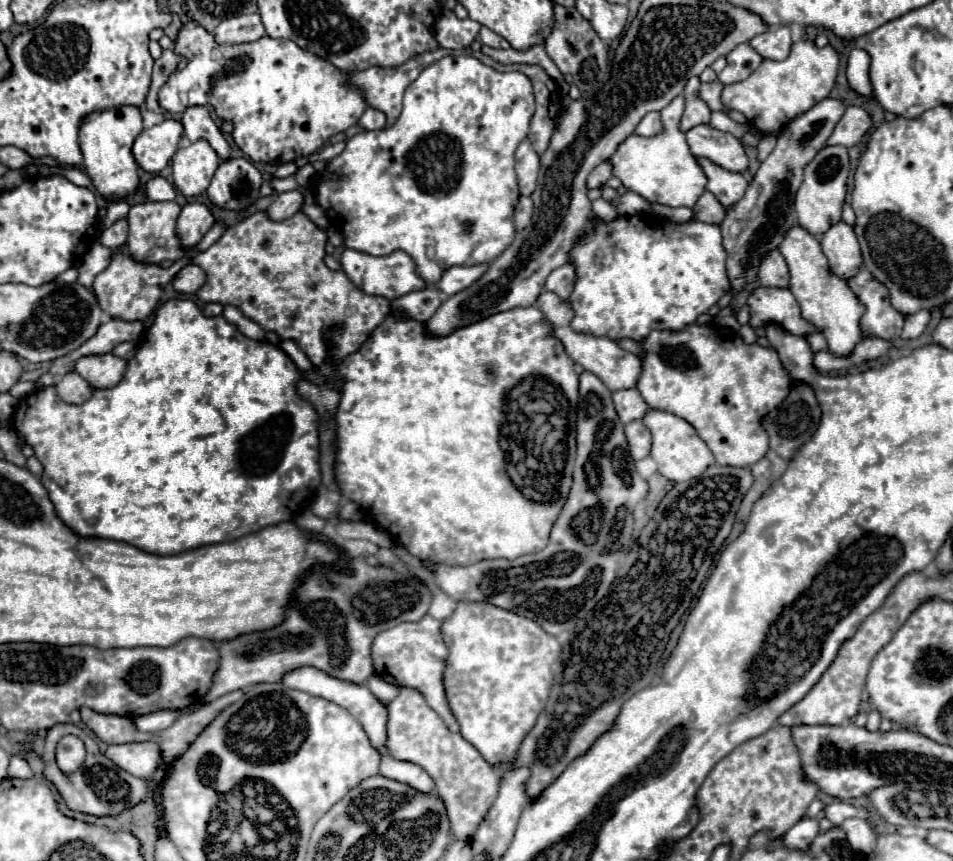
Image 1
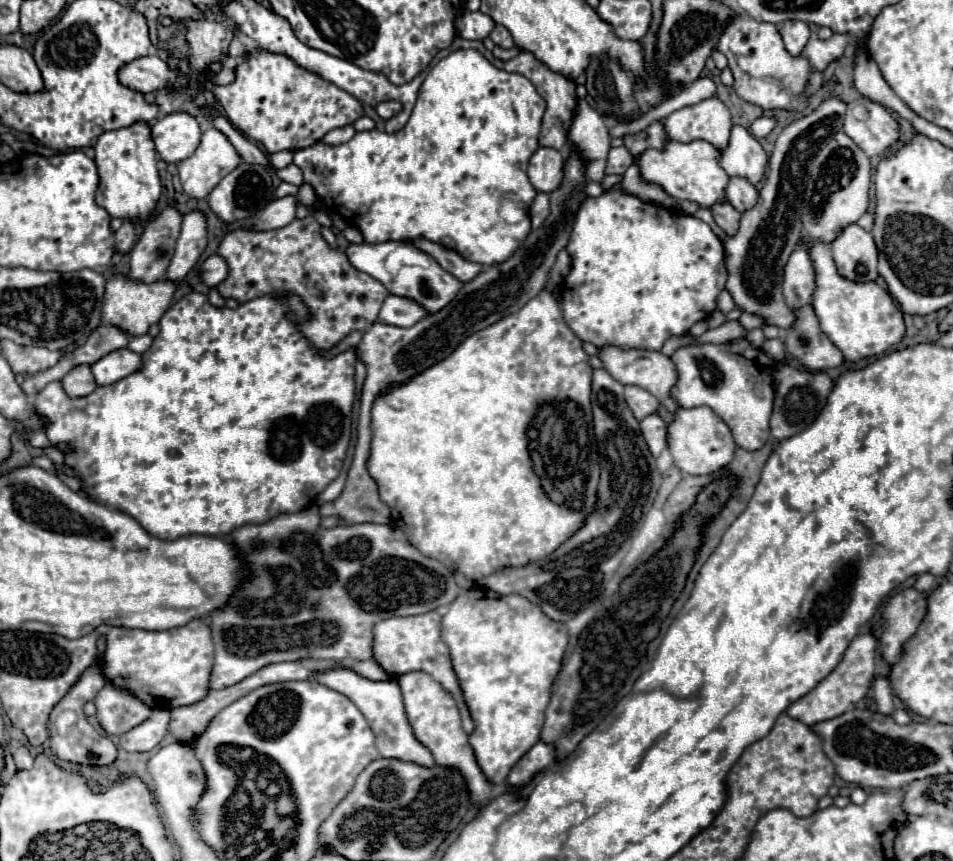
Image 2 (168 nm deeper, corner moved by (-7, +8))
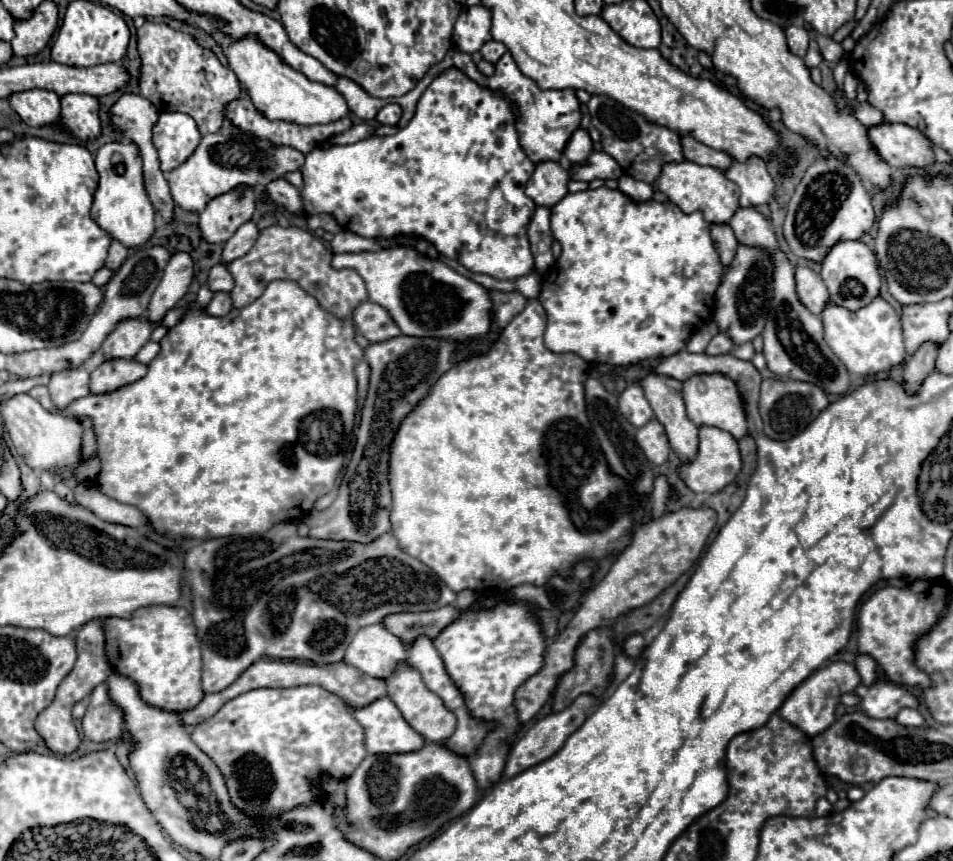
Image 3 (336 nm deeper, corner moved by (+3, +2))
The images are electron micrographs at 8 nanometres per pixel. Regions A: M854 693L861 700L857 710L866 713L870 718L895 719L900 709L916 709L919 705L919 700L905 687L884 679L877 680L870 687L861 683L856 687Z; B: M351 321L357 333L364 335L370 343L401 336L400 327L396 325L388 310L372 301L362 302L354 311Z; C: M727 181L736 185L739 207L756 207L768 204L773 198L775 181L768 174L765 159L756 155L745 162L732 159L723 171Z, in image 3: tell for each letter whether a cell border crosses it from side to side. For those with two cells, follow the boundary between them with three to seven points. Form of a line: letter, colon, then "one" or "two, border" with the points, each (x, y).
A: one
B: one
C: one

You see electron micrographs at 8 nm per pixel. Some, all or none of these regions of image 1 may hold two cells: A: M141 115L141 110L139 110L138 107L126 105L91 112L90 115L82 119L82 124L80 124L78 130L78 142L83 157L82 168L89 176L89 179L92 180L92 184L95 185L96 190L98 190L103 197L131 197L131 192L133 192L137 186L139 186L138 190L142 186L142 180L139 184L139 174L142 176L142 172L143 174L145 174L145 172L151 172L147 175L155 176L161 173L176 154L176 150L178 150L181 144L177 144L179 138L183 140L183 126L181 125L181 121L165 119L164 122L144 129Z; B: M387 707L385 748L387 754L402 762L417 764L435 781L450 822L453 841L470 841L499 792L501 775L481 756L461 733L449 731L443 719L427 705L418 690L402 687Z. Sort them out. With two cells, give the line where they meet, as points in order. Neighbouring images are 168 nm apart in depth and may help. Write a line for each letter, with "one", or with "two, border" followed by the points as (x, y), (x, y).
A: two, border (144, 129), (134, 138), (131, 147), (134, 161), (141, 172)
B: one

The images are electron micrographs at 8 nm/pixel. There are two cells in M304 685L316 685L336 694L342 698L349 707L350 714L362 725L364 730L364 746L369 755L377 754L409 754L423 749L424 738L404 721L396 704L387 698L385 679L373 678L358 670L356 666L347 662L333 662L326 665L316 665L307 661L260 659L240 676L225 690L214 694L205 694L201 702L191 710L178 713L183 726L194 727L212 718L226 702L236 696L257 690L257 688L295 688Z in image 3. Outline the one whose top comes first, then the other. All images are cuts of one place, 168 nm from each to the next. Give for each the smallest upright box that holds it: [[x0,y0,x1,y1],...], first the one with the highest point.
[[178,659,387,728],[349,696,424,755]]

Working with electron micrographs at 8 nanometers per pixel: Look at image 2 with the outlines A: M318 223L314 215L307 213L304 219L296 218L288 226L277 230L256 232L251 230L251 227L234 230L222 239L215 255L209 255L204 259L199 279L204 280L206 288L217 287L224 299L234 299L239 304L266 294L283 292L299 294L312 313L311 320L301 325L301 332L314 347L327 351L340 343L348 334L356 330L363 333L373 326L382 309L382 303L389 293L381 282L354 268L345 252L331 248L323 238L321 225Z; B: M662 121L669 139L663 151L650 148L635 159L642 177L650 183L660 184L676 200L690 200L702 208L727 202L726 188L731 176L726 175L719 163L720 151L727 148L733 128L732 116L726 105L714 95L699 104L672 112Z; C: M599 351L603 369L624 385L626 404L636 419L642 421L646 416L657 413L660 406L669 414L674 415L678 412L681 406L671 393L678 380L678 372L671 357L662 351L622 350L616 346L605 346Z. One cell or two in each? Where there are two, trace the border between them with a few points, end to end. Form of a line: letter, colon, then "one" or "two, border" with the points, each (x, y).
A: two, border (216, 253), (226, 262), (228, 268), (226, 277), (217, 287)
B: two, border (668, 139), (684, 143), (694, 139), (701, 139), (711, 143), (719, 151)
C: two, border (624, 386), (626, 384), (633, 384), (643, 387), (661, 405)

